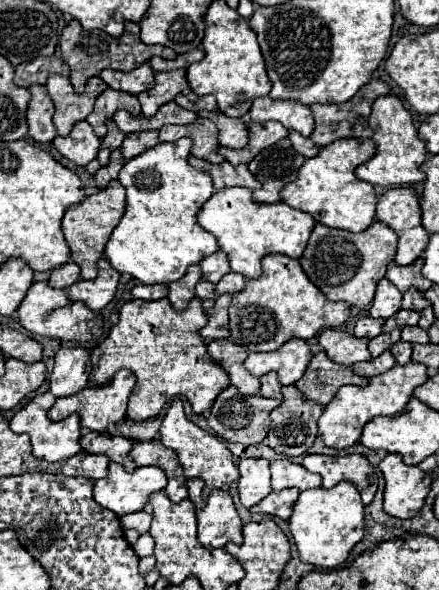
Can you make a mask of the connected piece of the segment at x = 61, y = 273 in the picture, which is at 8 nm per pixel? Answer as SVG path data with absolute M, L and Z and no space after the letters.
M65 263L65 265L57 267L55 271L51 271L51 277L49 277L49 285L55 289L67 289L77 281L81 281L81 275L79 275L79 267L75 263Z

